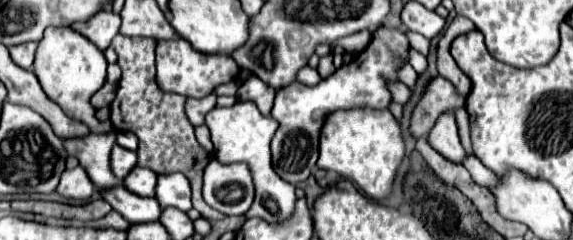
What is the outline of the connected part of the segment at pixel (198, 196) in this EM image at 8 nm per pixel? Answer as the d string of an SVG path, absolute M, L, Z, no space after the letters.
M116 35L112 41L112 47L118 55L118 65L122 69L122 79L118 81L116 97L110 105L110 119L116 131L132 131L138 135L138 165L148 167L158 175L166 173L184 173L192 185L192 205L200 211L200 215L208 221L222 221L226 215L220 211L214 211L206 201L202 199L202 175L206 165L214 159L198 141L194 135L194 127L186 119L186 97L164 93L158 89L154 77L152 77L152 63L154 63L154 47L156 39L130 39L124 35Z

